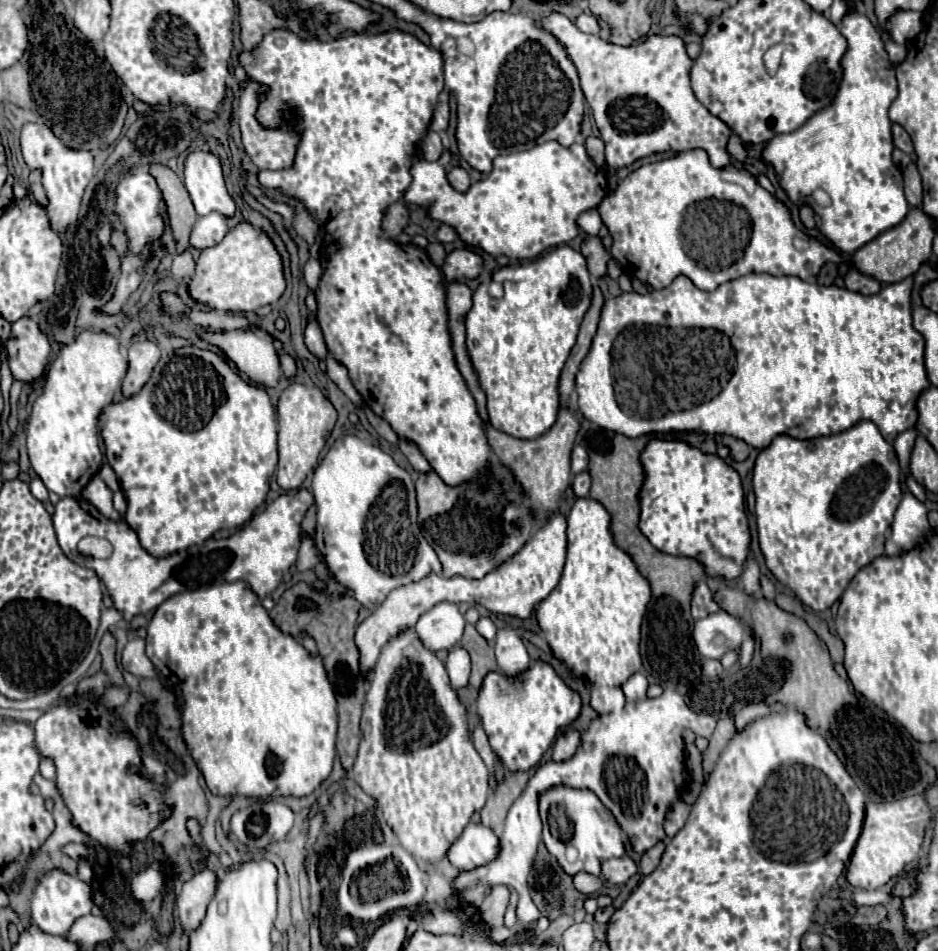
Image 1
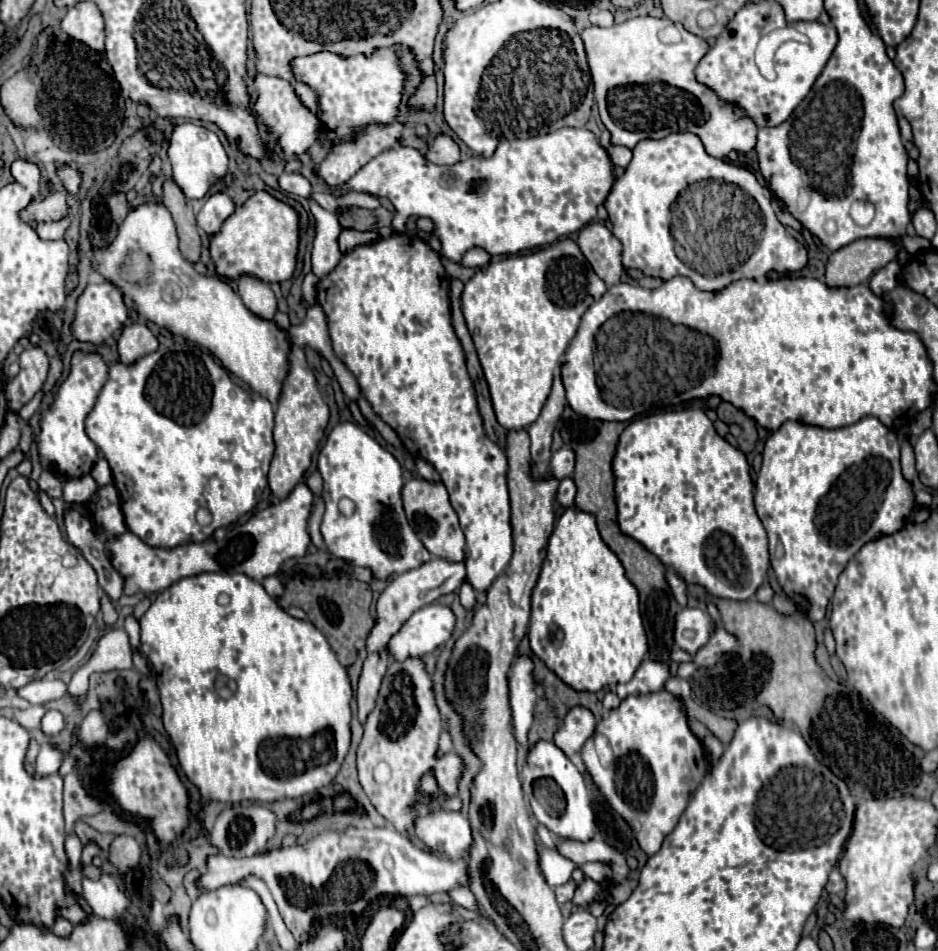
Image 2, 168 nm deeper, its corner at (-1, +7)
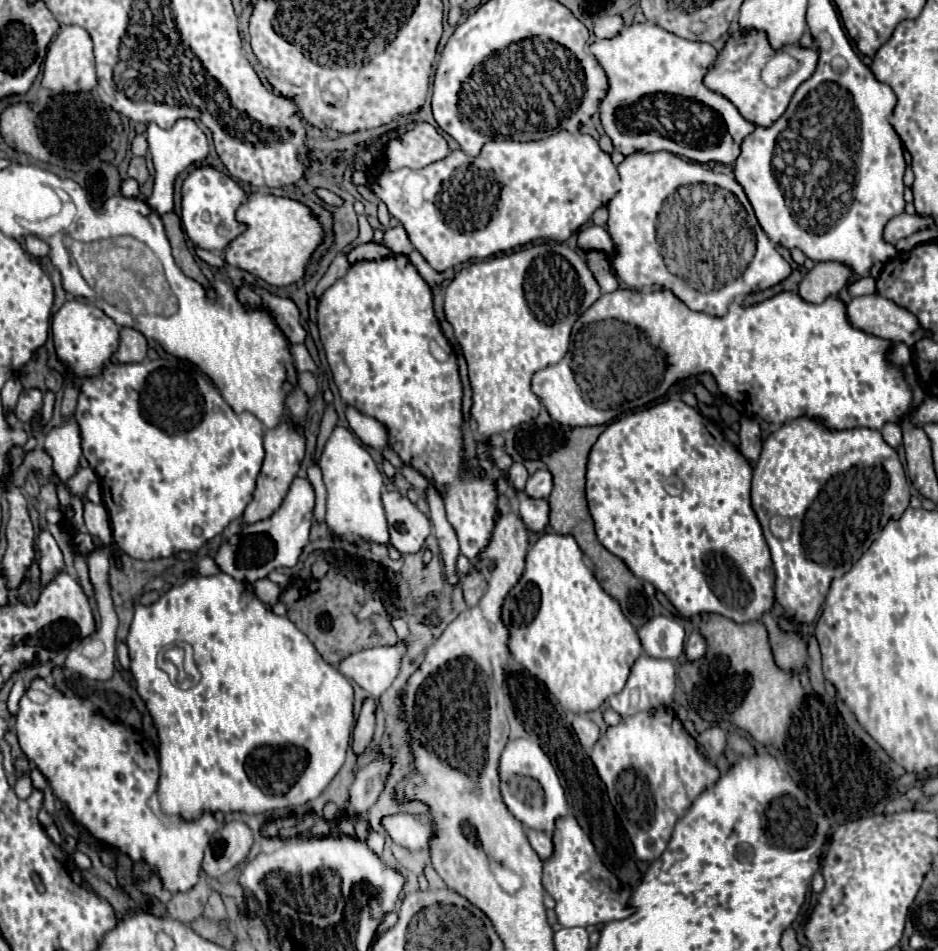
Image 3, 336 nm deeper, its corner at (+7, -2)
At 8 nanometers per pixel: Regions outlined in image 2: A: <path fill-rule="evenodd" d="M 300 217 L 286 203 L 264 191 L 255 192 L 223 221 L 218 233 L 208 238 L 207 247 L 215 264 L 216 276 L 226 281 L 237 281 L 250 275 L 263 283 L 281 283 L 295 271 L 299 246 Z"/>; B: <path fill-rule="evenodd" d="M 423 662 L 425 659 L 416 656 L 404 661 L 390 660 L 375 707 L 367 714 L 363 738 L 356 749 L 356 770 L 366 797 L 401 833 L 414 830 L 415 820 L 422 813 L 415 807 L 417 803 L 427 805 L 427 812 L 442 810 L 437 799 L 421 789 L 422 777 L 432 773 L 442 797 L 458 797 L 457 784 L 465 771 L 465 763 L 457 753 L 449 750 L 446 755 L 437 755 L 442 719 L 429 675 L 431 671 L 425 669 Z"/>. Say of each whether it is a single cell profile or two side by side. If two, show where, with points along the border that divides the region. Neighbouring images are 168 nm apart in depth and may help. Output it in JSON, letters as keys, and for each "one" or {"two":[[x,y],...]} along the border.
{"A":"one","B":"one"}

